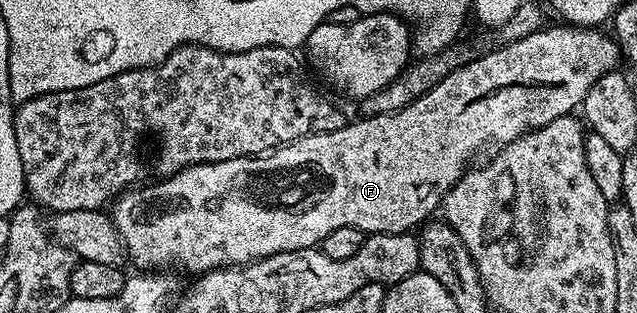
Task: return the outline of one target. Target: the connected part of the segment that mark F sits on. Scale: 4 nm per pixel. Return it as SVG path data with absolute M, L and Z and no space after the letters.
M558 26L562 28L543 27L540 32L528 34L528 38L511 40L503 43L503 48L494 48L483 56L467 59L465 64L452 69L439 84L428 89L423 96L418 96L408 106L404 106L395 112L383 112L381 116L366 116L355 122L347 122L340 130L331 132L314 132L310 136L302 136L299 140L293 140L291 144L284 144L281 148L275 148L260 156L237 156L228 158L224 162L215 164L189 164L187 168L180 168L174 176L155 179L153 182L143 183L141 186L131 187L123 191L117 197L113 205L112 219L116 230L122 239L122 247L128 260L135 264L138 270L174 270L170 268L183 268L186 272L201 274L213 272L215 268L233 268L250 263L251 260L262 260L265 256L271 256L277 252L291 252L292 250L304 250L305 248L318 248L332 230L340 230L340 226L352 226L363 234L377 234L379 232L410 232L431 219L433 212L439 211L446 191L460 177L466 175L471 167L474 155L485 144L501 146L510 144L516 138L535 128L548 126L561 116L571 115L581 105L582 100L588 94L588 90L606 72L613 72L619 67L620 49L613 35L602 33L598 28L576 28L573 26Z

